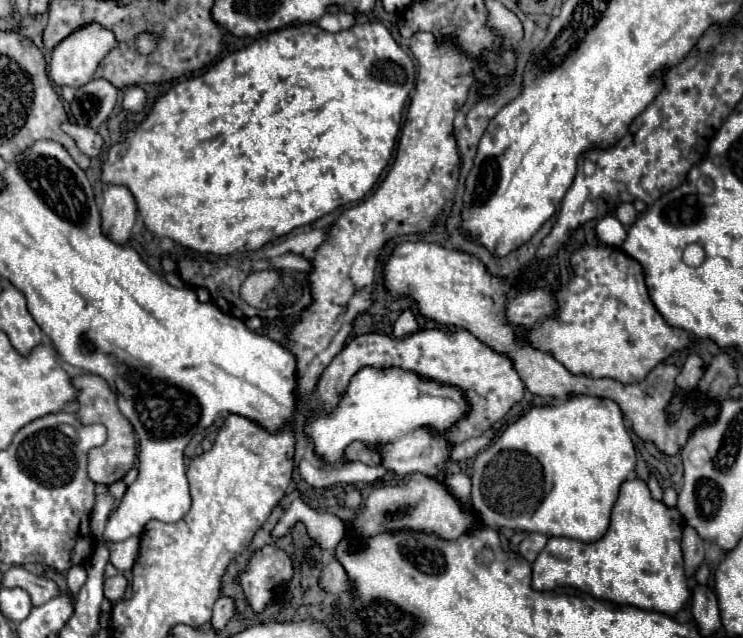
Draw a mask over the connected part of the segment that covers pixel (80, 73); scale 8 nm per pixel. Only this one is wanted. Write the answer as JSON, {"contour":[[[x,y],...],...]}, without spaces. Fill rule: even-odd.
{"contour":[[[87,24],[87,26],[79,28],[79,32],[73,32],[71,36],[67,36],[67,40],[63,40],[59,46],[53,48],[53,56],[51,56],[51,64],[49,64],[49,78],[57,86],[81,88],[93,80],[93,74],[95,74],[101,58],[115,46],[117,46],[117,42],[115,42],[115,36],[111,30],[99,28],[99,24]]]}

